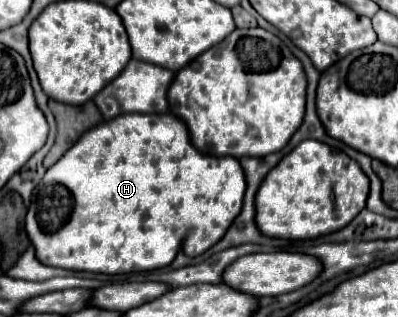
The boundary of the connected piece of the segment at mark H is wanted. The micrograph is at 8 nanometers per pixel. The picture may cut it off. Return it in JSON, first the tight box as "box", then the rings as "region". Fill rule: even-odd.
{"box":[26,113,246,275],"region":[[[126,113],[118,115],[110,121],[102,121],[100,125],[86,131],[78,143],[74,143],[42,177],[42,181],[36,185],[32,193],[32,203],[28,207],[26,215],[26,233],[36,249],[36,259],[44,265],[62,267],[70,271],[90,271],[90,273],[104,273],[104,275],[116,275],[116,273],[132,273],[132,271],[152,271],[166,267],[174,261],[174,257],[182,251],[188,257],[202,255],[208,251],[214,243],[220,241],[224,231],[232,225],[232,219],[240,213],[242,201],[246,191],[246,179],[240,163],[234,157],[210,157],[196,151],[190,143],[188,129],[176,115],[164,113],[164,115],[142,115],[142,113]]]}

